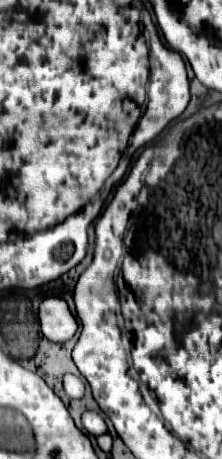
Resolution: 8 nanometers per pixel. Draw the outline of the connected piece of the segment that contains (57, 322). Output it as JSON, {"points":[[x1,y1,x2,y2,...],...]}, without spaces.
{"points":[[47,297,39,305,39,323,43,335,53,343,69,341,77,331,77,321,61,297]]}

